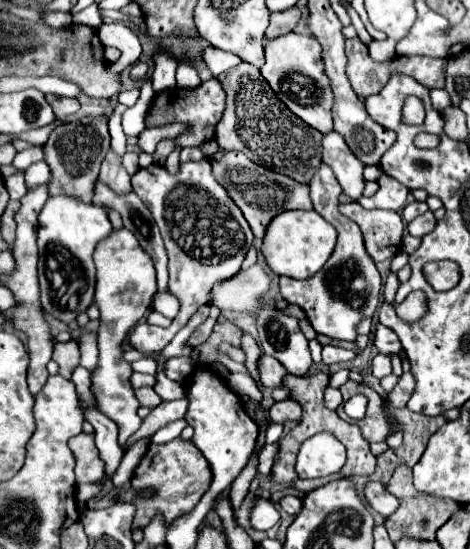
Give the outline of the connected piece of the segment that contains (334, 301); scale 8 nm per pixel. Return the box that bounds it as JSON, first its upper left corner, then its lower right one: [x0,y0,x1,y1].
[281,164,381,342]

